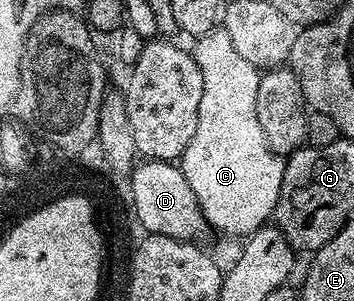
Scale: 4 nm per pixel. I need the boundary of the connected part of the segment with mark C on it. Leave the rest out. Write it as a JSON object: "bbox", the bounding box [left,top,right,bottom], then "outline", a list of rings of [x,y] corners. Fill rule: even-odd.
{"bbox":[179,27,285,239],"outline":[[[216,27],[207,31],[205,34],[198,36],[195,43],[197,43],[197,46],[192,46],[191,52],[195,63],[199,67],[199,75],[203,77],[203,95],[199,98],[199,115],[197,116],[195,135],[191,135],[191,143],[187,143],[187,151],[179,159],[179,167],[183,171],[187,183],[191,183],[191,191],[199,203],[201,213],[204,215],[207,224],[209,224],[210,230],[216,231],[218,229],[221,233],[230,233],[231,236],[241,239],[255,232],[260,225],[266,224],[274,216],[277,200],[279,199],[279,187],[283,183],[285,161],[274,153],[267,143],[265,132],[259,127],[259,119],[255,111],[255,99],[259,95],[261,73],[255,67],[251,67],[251,63],[247,63],[247,59],[243,59],[243,55],[239,55],[239,51],[235,51],[235,46],[231,44],[231,35],[227,35],[224,27]]]}

